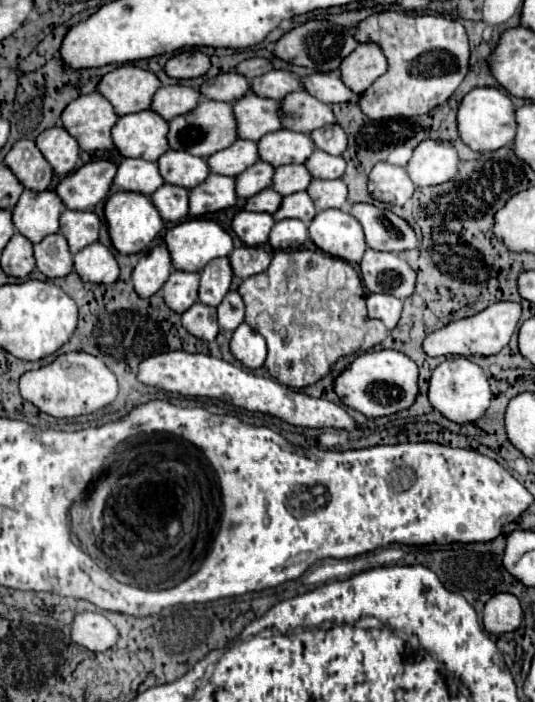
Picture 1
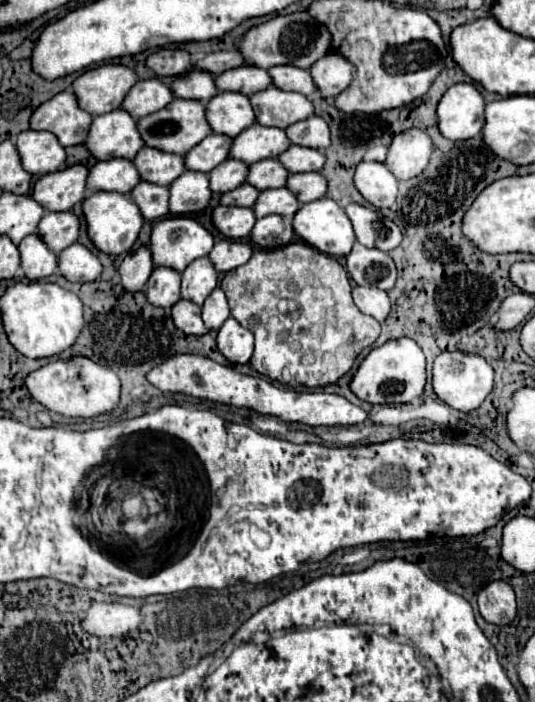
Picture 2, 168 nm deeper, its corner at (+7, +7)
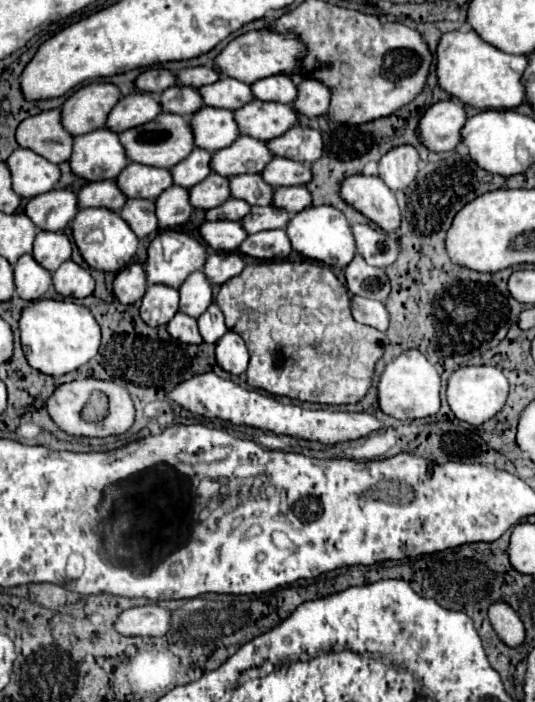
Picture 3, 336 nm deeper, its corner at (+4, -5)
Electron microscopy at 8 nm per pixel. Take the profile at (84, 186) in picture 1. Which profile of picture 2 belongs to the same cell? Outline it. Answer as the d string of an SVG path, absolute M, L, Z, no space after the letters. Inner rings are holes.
M75 164L65 170L45 174L35 182L31 196L49 212L71 210L77 202L85 198L83 192L87 174L89 172L83 164Z

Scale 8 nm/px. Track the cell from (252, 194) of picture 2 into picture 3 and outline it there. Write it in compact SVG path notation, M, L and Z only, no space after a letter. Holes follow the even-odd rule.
M230 198L222 206L208 210L206 220L224 220L224 218L226 220L242 220L250 210L252 210L252 206L248 202L238 200L238 198Z

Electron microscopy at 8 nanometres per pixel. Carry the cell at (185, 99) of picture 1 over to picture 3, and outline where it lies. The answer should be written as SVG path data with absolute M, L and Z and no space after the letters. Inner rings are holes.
M134 92L128 94L116 104L116 108L108 116L108 128L114 132L124 132L128 128L136 128L142 124L148 124L156 120L156 116L162 112L160 102L148 94L148 92Z

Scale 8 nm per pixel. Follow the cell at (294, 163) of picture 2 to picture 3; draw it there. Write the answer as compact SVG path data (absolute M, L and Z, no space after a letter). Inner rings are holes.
M276 156L272 160L272 164L268 164L268 168L264 168L262 176L274 188L300 186L300 184L308 184L312 180L312 170L304 162L296 162L290 158Z

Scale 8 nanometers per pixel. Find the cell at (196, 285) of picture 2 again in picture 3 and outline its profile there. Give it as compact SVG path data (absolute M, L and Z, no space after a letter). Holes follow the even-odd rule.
M192 272L180 288L180 312L198 318L212 304L212 286L204 272Z

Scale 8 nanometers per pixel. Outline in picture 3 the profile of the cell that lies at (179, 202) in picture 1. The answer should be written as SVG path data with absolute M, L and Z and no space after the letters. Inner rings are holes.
M132 198L128 204L124 204L120 216L132 224L132 230L138 238L144 238L158 230L158 218L156 218L156 202L144 200L144 198Z

